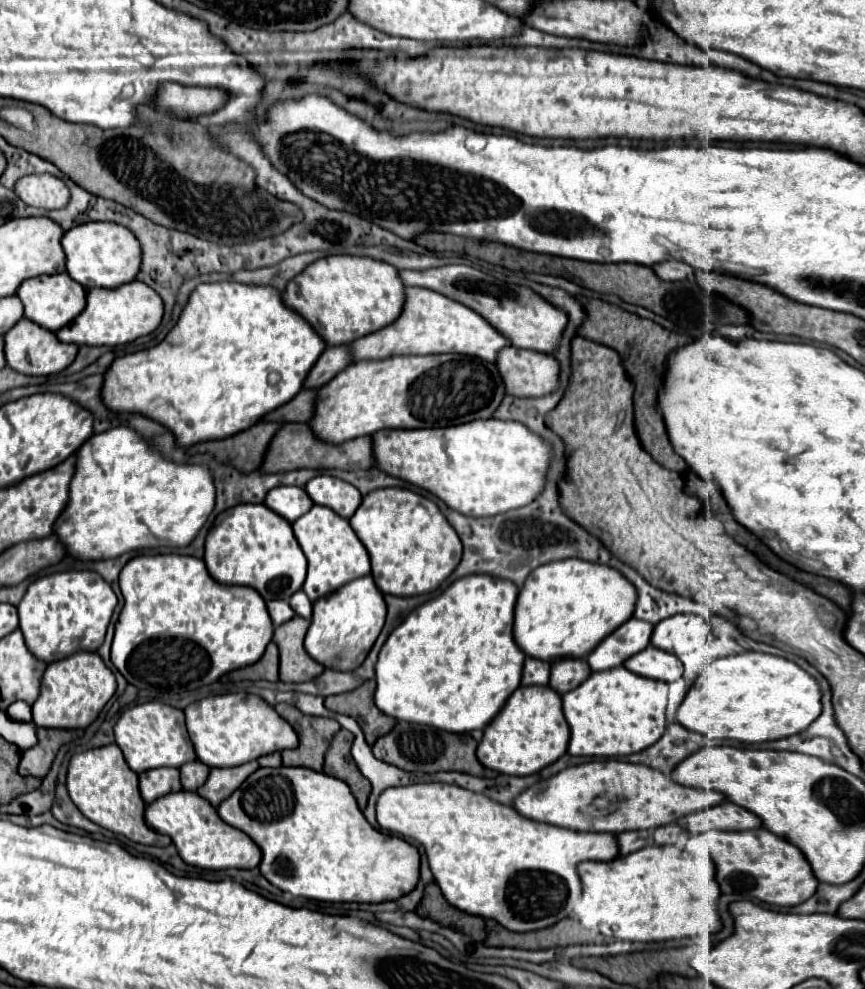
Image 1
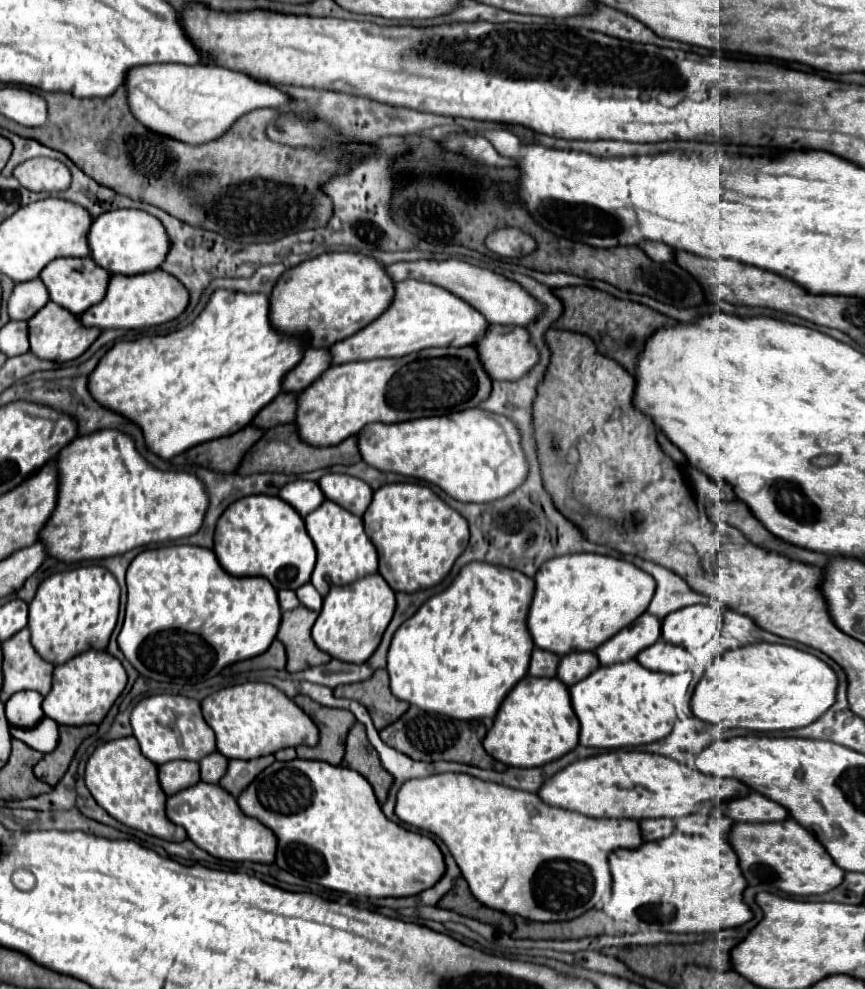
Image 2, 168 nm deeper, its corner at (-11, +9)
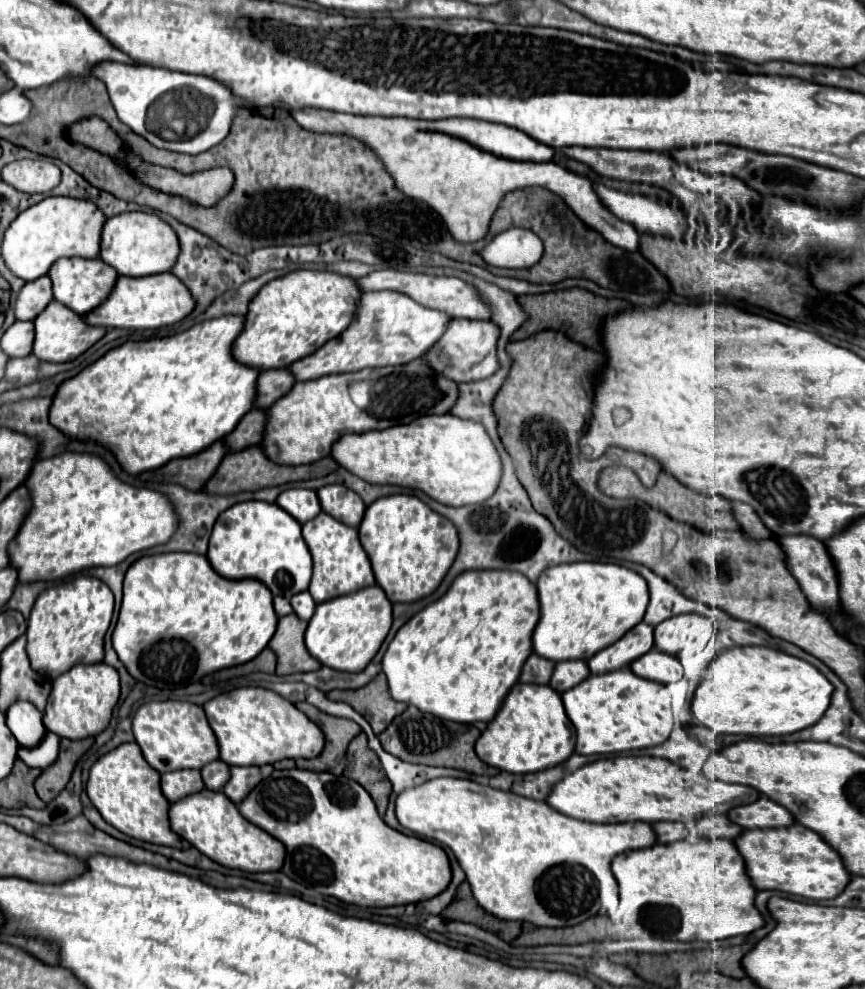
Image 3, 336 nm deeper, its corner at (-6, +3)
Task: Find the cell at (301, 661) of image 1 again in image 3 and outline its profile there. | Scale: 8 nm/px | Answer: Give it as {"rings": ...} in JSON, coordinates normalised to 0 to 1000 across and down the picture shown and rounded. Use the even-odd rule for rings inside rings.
{"rings":[[[342,621],[326,623],[321,629],[321,637],[312,647],[312,655],[321,663],[321,684],[340,681],[340,679],[361,679],[368,677],[372,671],[358,663],[351,651],[354,631]]]}

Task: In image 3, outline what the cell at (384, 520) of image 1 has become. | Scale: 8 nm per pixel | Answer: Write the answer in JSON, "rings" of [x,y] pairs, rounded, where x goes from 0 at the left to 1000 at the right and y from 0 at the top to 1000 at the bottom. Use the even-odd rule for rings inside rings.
{"rings":[[[476,499],[437,504],[423,514],[414,536],[416,548],[430,568],[435,588],[446,597],[451,609],[481,609],[497,603],[509,593],[529,560],[527,532]]]}

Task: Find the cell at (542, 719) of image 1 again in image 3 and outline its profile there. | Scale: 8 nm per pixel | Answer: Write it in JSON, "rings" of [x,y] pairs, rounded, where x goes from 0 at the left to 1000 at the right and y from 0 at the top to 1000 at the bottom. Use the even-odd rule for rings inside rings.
{"rings":[[[599,690],[585,704],[573,726],[550,750],[557,770],[592,783],[610,783],[654,770],[664,760],[664,736],[652,720],[650,706],[636,694]]]}

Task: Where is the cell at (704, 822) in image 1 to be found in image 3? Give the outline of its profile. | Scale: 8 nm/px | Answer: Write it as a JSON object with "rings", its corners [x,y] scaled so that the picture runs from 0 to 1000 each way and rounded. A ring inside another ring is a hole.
{"rings":[[[879,805],[869,813],[846,817],[842,827],[858,837],[902,837],[918,833],[918,825],[886,805]]]}

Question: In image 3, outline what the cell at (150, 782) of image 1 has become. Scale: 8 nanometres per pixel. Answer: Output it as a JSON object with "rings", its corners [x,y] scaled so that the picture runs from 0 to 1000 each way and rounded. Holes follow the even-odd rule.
{"rings":[[[201,779],[187,783],[187,803],[194,811],[203,811],[236,797],[231,779]]]}

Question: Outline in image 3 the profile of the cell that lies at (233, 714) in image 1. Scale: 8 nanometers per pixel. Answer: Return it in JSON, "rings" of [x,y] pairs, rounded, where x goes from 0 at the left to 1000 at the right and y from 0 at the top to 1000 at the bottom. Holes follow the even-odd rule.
{"rings":[[[273,696],[236,712],[238,726],[254,754],[254,768],[264,775],[305,775],[328,766],[363,766],[375,756],[372,738],[338,710],[308,696]]]}

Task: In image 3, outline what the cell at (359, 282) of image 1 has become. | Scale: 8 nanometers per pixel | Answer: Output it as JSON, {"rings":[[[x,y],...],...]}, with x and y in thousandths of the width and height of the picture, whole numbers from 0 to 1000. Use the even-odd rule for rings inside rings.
{"rings":[[[340,273],[326,281],[319,281],[319,283],[310,285],[308,289],[303,289],[303,293],[289,305],[289,311],[284,317],[284,332],[271,348],[271,362],[275,366],[282,366],[298,374],[335,370],[338,366],[345,366],[345,364],[363,358],[379,344],[391,342],[409,326],[414,307],[416,307],[416,299],[418,299],[418,293],[412,287],[412,283],[405,279],[395,279],[391,275]]]}

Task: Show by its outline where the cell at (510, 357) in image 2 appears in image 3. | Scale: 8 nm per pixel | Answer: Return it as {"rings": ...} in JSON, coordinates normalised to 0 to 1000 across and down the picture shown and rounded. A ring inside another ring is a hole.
{"rings":[[[525,322],[518,328],[516,338],[511,344],[495,356],[490,358],[490,364],[506,376],[513,378],[527,386],[548,386],[548,384],[560,384],[566,382],[578,374],[578,364],[573,358],[578,334],[571,326],[555,326],[555,324],[534,324]]]}

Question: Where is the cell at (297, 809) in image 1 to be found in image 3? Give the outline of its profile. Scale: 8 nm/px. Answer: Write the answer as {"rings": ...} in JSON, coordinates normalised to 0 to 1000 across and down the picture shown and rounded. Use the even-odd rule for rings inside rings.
{"rings":[[[317,779],[312,787],[303,789],[277,813],[277,823],[321,847],[331,855],[331,870],[326,882],[356,896],[368,904],[386,906],[395,912],[421,916],[421,918],[444,918],[462,914],[481,914],[506,906],[523,888],[516,861],[492,849],[481,845],[469,845],[453,839],[435,821],[428,803],[409,789],[400,785],[388,785],[382,781],[361,779]]]}

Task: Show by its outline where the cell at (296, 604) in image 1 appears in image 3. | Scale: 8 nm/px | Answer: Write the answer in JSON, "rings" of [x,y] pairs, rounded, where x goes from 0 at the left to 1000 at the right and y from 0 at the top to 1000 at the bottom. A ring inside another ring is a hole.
{"rings":[[[347,599],[347,601],[340,601],[338,607],[335,607],[340,619],[349,625],[349,627],[358,627],[361,621],[363,621],[363,615],[365,615],[365,609],[361,607],[361,603],[356,599]]]}

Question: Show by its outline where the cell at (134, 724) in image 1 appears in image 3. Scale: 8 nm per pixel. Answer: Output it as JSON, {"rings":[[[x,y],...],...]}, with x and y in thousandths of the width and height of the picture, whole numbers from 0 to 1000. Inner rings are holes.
{"rings":[[[206,708],[169,710],[157,718],[153,726],[153,740],[160,754],[164,756],[169,770],[185,783],[210,777],[234,777],[238,770],[252,766],[250,744],[240,734],[234,714],[229,712]]]}

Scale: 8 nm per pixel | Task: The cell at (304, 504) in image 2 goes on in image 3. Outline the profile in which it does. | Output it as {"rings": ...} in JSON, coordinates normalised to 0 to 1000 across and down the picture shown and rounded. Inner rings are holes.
{"rings":[[[333,493],[328,495],[319,510],[328,514],[333,520],[338,520],[347,530],[356,528],[358,524],[365,524],[370,520],[370,508],[363,495],[354,493]]]}

